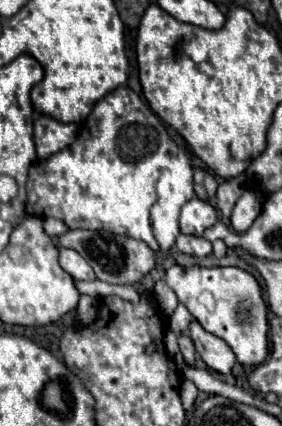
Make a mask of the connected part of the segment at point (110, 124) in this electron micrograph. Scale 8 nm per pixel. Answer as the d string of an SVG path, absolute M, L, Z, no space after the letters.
M126 85L118 87L116 91L108 93L100 103L96 103L96 107L92 109L88 121L82 125L80 133L78 133L78 139L68 147L68 149L62 149L60 153L54 153L52 157L48 159L40 159L36 161L30 171L28 171L28 183L26 183L26 191L28 191L28 199L26 199L26 213L28 215L36 215L36 217L54 217L54 219L60 219L64 221L64 225L68 229L104 229L104 231L110 231L110 233L118 233L118 235L128 235L132 239L138 239L138 241L144 241L150 245L152 251L156 251L158 255L166 255L174 243L176 243L176 237L180 233L180 225L178 225L178 217L180 217L180 209L186 201L190 201L194 197L194 185L192 185L192 167L190 167L190 161L186 157L186 153L170 139L166 127L162 125L160 117L156 117L156 113Z

